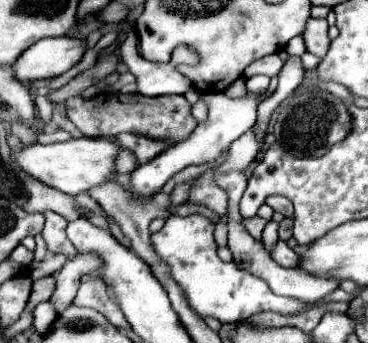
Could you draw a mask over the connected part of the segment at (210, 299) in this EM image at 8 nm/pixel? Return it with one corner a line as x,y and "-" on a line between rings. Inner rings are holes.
169,216
165,226
151,234
155,252
171,266
173,280
185,290
191,308
199,316
213,316
223,324
235,324
251,318
259,312
279,312
279,314
299,314
313,304
303,304
303,300
277,296
267,288
265,280
239,270
235,262
225,264
217,256
217,244
213,240
213,224
203,216

